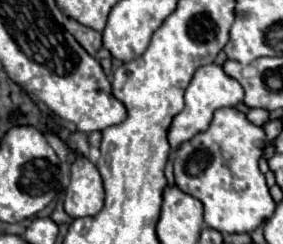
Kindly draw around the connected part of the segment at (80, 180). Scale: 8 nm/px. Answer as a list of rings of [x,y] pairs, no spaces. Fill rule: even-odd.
[[[84,161],[82,165],[72,165],[72,179],[64,195],[64,209],[70,217],[92,217],[104,205],[104,187],[102,177],[92,161]]]

